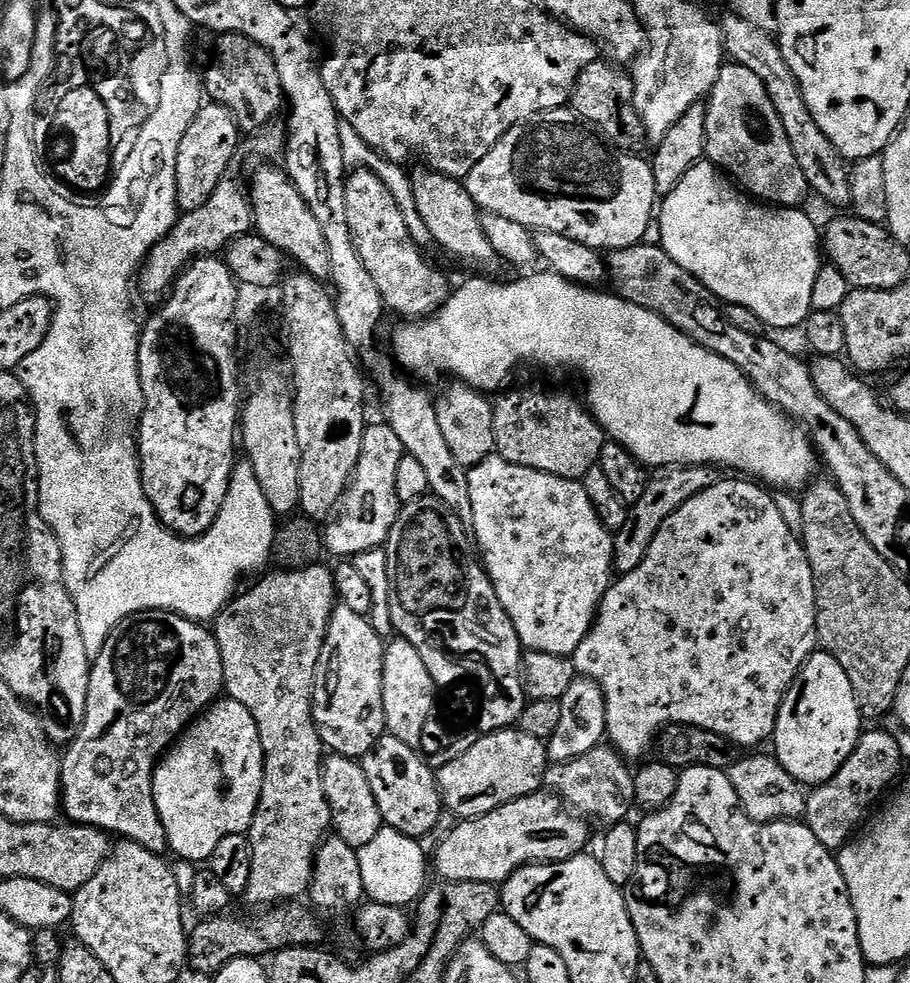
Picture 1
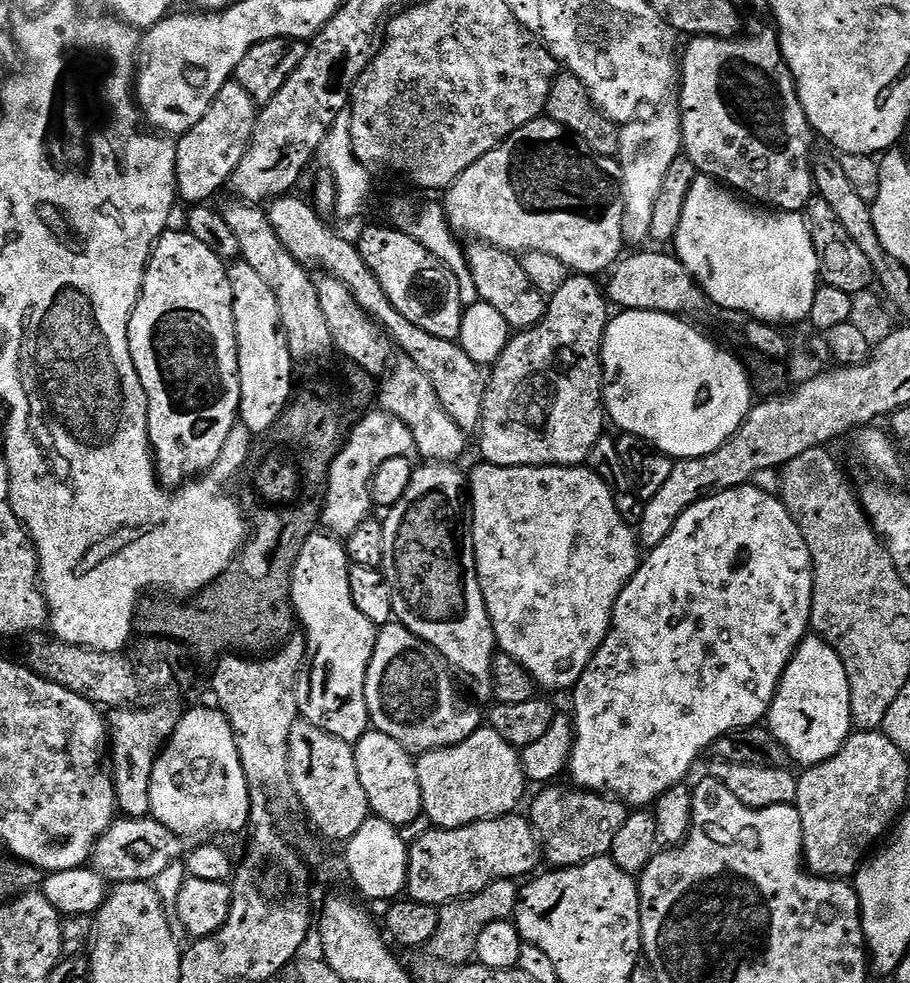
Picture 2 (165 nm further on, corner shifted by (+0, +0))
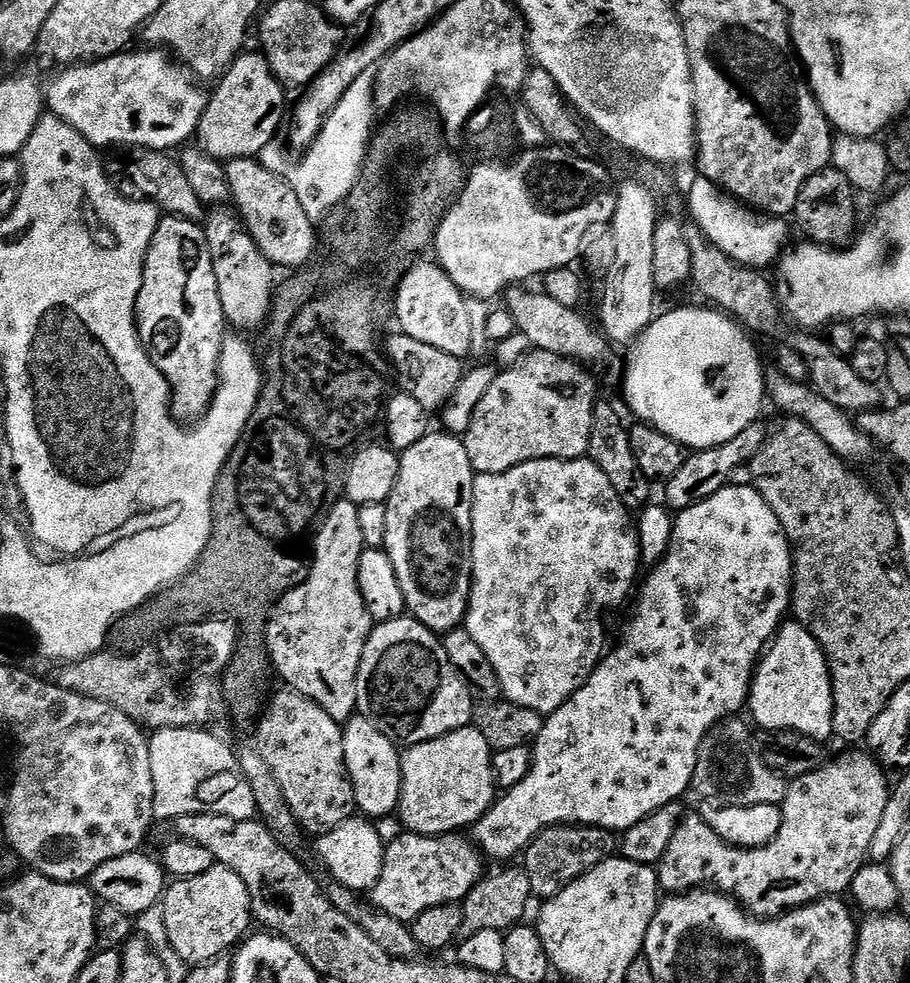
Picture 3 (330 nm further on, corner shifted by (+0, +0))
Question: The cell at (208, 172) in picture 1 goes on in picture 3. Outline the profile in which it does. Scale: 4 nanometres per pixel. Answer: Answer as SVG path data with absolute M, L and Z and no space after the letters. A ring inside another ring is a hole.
M245 51L237 55L219 77L220 85L208 98L194 140L206 154L221 162L251 160L277 139L280 119L285 119L284 95L286 89L280 79L270 70L266 58L259 51ZM245 55L245 56L244 56Z

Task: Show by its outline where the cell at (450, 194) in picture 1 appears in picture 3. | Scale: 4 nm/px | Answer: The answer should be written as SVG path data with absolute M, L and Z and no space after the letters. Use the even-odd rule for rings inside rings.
M524 286L509 288L506 293L506 307L514 318L517 333L525 341L528 339L533 349L558 354L585 366L592 366L592 363L596 363L597 373L608 371L610 379L616 381L621 379L622 360L621 357L620 360L616 357L617 349L610 346L608 337L593 321L592 325L583 316L583 311L570 306L562 306L562 302L554 302L554 298L550 298L543 291L527 292L526 289L527 287Z

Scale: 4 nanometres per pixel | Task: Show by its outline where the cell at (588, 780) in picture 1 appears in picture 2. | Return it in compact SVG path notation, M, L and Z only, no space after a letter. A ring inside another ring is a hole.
M551 784L537 791L540 793L528 813L528 821L543 848L545 863L553 869L570 868L607 855L613 846L614 834L628 817L627 805L613 797L577 792L572 788L564 791L560 786Z

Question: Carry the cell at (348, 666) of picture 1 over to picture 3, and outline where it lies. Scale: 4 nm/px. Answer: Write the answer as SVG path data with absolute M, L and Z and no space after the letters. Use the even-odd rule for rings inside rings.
M347 498L337 499L333 508L328 511L328 515L324 517L324 523L320 525L320 531L314 537L314 551L310 556L310 567L308 569L308 577L301 582L298 587L291 588L283 598L276 603L276 608L272 612L272 617L268 620L268 630L266 633L266 643L268 646L268 654L272 657L272 667L275 675L285 680L287 687L291 691L302 694L306 698L313 700L318 706L322 706L322 710L326 710L326 714L330 714L330 718L334 718L340 725L345 725L353 716L357 715L356 703L358 702L358 670L362 662L362 654L364 647L371 634L374 621L372 616L366 610L364 599L360 593L358 586L358 562L360 555L364 553L364 543L362 542L362 530L358 526L358 507L352 504Z

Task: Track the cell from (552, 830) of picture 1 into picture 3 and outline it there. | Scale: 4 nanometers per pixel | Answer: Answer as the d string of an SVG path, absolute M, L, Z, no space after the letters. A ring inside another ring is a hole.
M405 830L400 837L386 844L382 874L378 882L370 890L370 903L380 912L390 914L390 918L398 918L411 922L426 910L439 904L454 904L463 901L470 890L485 875L485 857L471 839L463 840L463 835L449 834L447 836L420 836L416 832Z

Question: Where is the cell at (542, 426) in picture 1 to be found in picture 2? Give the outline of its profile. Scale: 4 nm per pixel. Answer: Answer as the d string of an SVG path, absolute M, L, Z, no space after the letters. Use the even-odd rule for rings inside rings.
M583 274L569 275L560 289L547 297L544 317L536 327L517 331L491 365L484 385L478 429L483 463L507 468L575 468L587 461L590 450L594 450L594 442L605 435L603 390L606 377L600 363L600 345L604 343L604 332L608 328L610 305L605 291L596 282Z

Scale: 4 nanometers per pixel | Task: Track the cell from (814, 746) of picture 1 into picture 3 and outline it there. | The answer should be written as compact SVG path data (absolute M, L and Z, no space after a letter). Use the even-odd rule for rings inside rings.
M795 622L781 624L756 665L746 708L756 719L755 727L765 732L801 732L821 742L832 736L834 698L828 659L810 630Z

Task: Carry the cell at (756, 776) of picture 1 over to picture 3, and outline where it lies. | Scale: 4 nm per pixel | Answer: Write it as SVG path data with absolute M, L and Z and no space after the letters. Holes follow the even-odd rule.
M729 718L714 725L702 738L702 746L698 750L698 762L694 766L692 775L691 791L697 792L704 802L719 802L721 805L733 804L734 806L777 806L783 805L784 799L788 796L789 781L779 776L766 762L762 762L760 753L754 747L754 732L751 727L740 721L740 718Z

